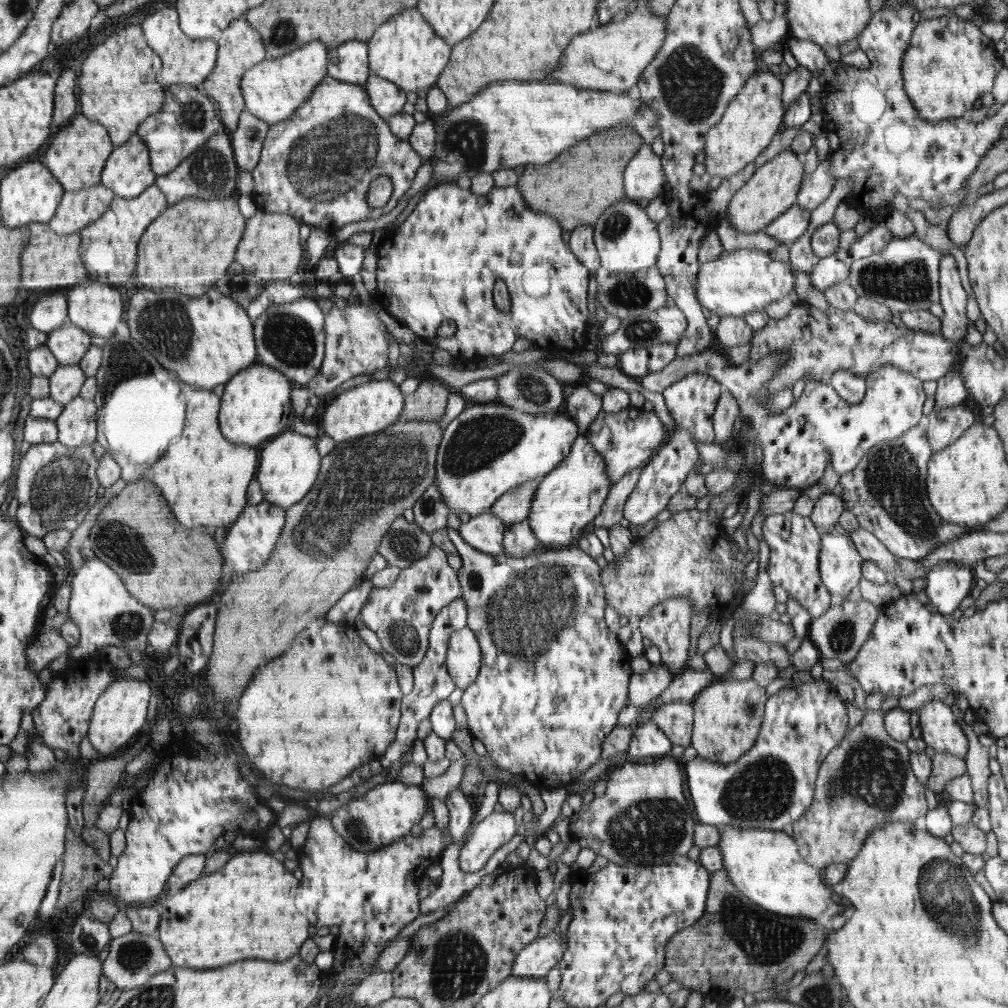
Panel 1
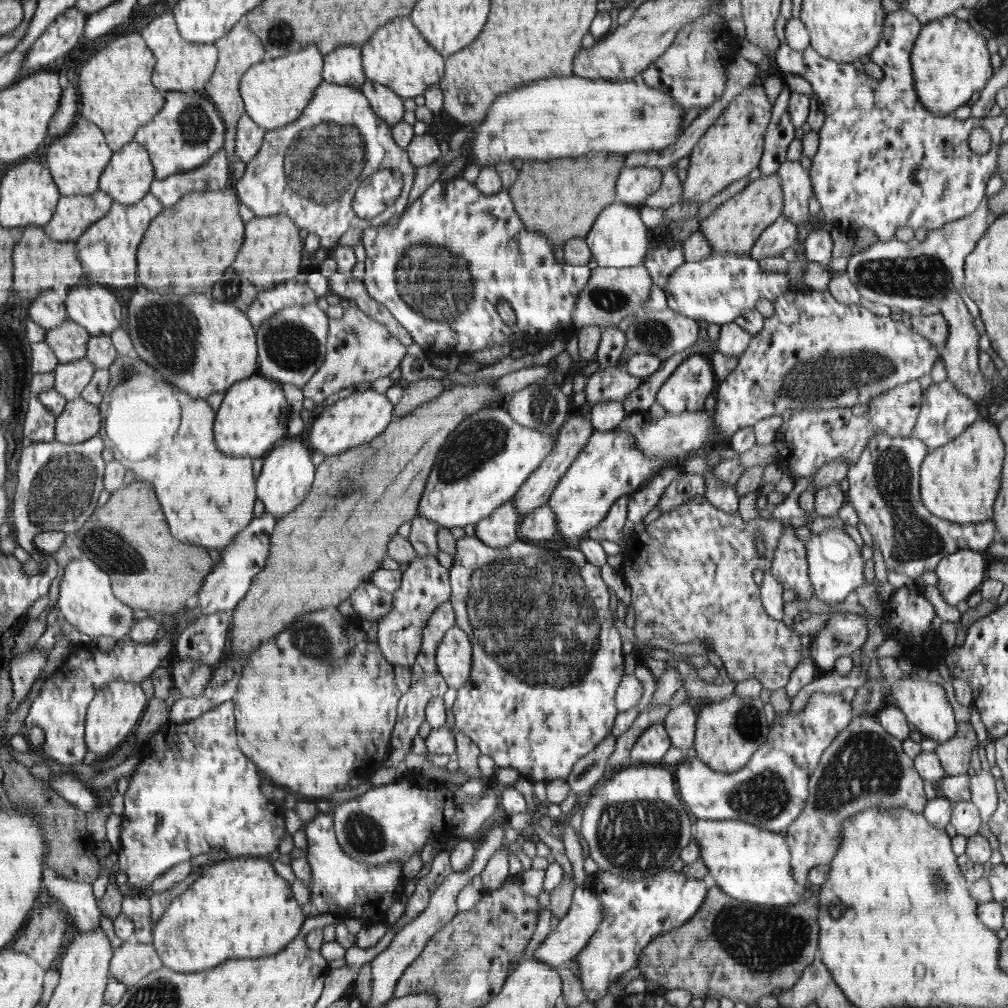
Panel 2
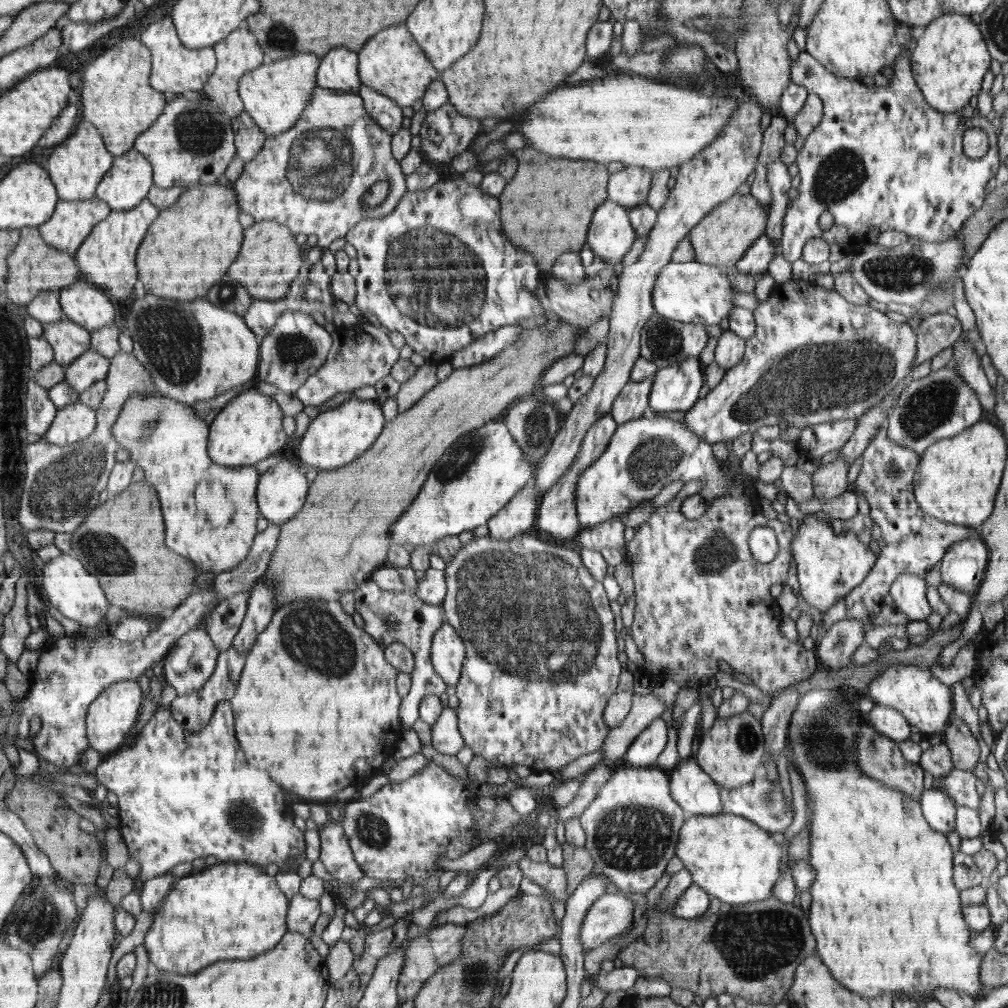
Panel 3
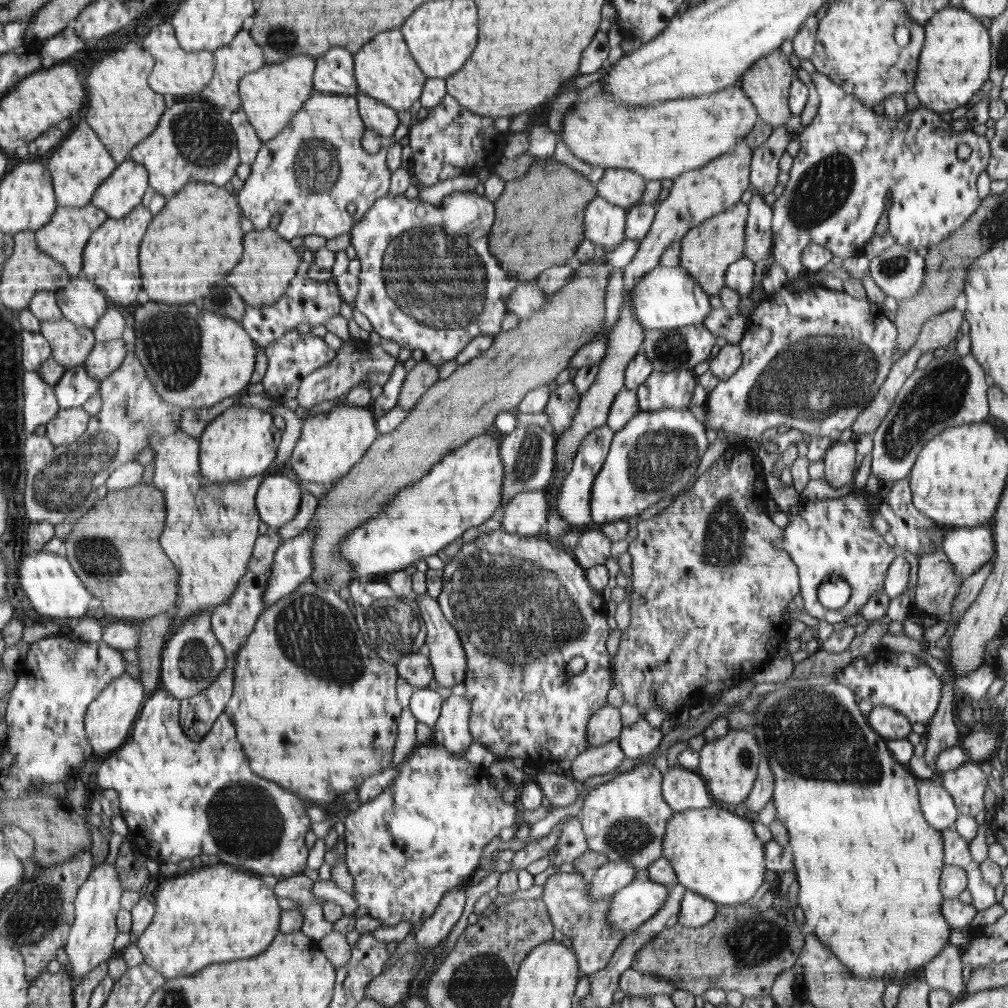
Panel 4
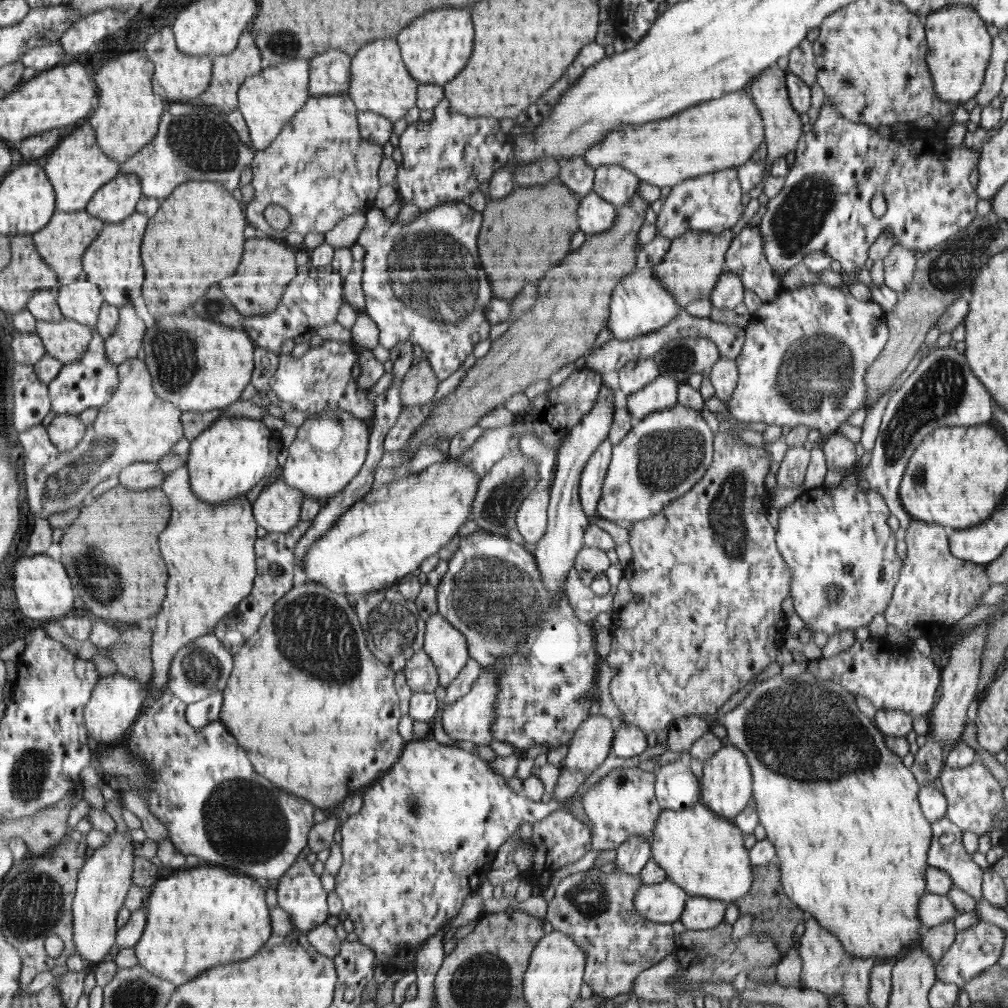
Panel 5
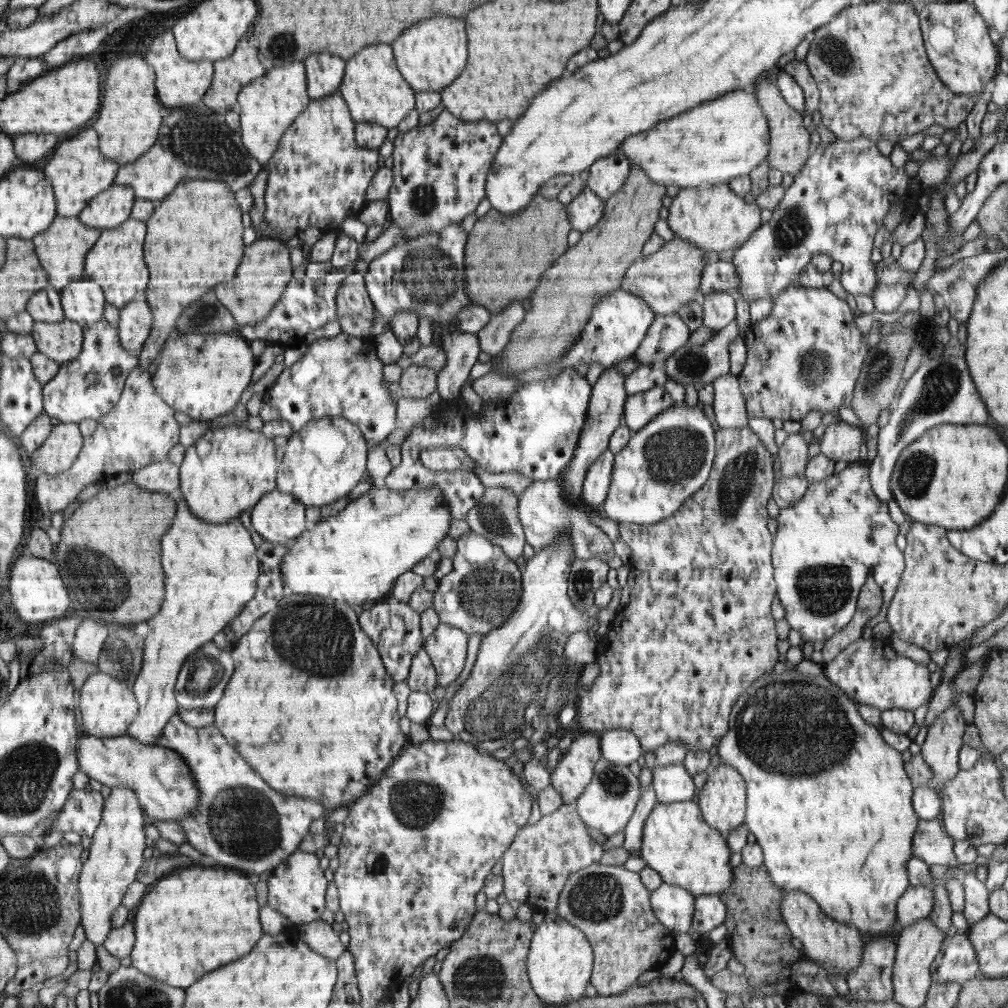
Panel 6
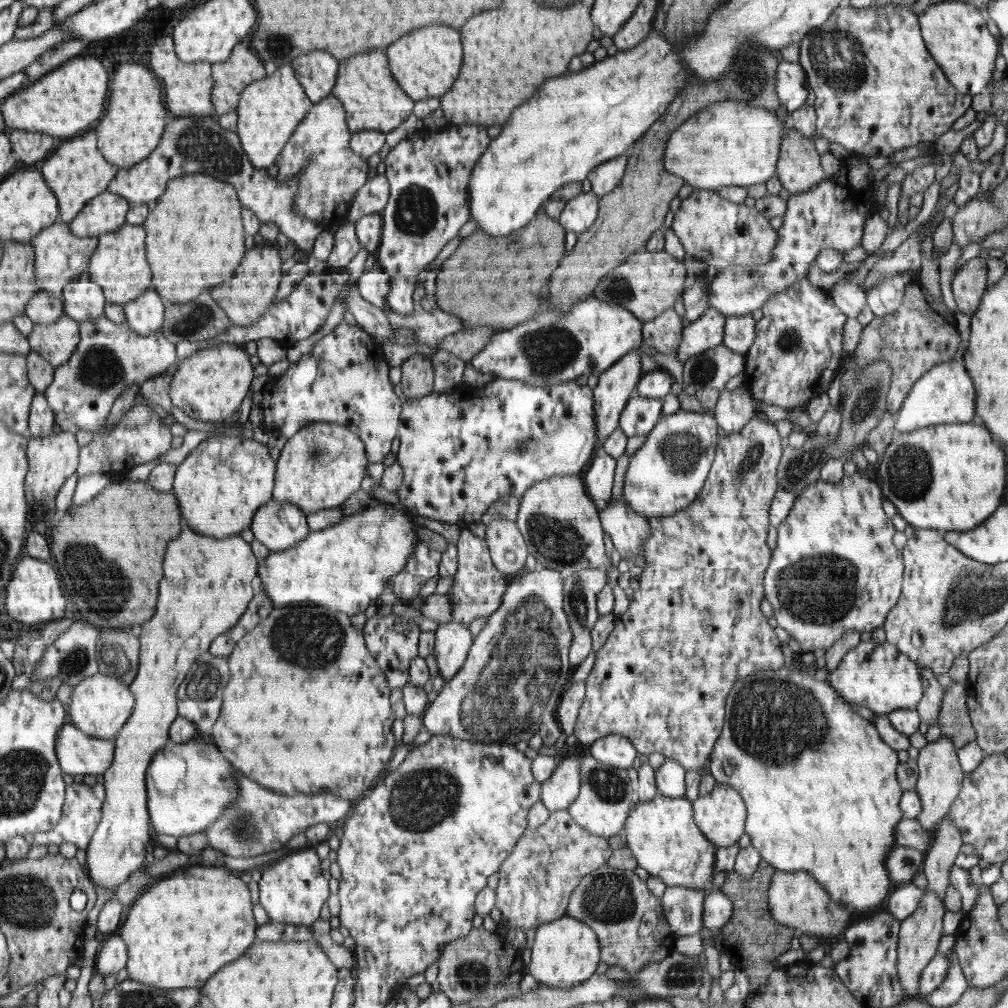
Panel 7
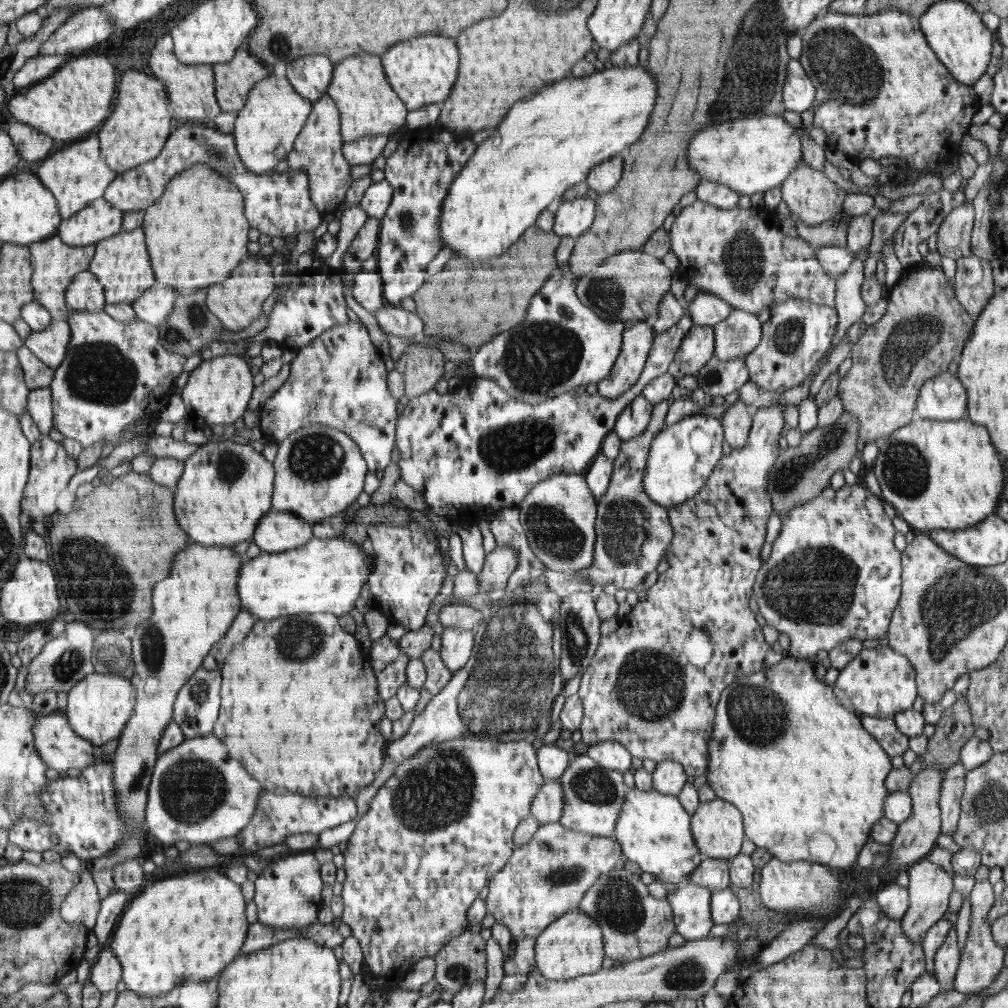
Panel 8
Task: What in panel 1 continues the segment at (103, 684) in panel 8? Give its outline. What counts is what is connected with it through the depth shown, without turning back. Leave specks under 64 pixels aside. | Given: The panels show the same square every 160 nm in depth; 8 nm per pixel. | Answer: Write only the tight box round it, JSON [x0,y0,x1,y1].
[88,678,150,758]

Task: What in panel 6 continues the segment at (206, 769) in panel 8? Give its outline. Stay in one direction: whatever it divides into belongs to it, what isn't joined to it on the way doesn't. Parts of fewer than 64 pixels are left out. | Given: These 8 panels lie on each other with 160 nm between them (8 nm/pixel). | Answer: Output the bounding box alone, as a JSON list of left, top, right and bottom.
[78,734,201,820]

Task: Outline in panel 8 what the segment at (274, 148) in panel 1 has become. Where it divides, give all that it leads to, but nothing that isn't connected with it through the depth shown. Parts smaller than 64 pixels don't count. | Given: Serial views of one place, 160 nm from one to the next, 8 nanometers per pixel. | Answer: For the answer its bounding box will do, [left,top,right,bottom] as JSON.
[287,95,352,214]

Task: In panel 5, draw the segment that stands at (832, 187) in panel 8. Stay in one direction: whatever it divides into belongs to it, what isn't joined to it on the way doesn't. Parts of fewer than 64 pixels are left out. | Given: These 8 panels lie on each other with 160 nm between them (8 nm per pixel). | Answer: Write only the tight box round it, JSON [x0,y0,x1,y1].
[747,66,803,198]

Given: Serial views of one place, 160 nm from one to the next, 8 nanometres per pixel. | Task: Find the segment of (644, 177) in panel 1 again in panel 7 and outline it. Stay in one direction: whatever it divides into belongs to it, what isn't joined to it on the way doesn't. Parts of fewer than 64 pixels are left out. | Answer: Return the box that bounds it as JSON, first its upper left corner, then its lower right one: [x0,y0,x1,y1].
[587,154,628,197]

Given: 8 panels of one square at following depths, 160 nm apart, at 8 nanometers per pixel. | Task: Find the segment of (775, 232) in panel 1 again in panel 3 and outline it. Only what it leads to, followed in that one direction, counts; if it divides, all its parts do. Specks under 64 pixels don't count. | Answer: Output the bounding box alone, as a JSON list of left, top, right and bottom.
[735,234,780,277]

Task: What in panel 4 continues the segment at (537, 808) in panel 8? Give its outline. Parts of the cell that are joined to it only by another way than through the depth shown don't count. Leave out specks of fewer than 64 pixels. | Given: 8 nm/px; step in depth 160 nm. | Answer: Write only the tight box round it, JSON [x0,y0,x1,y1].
[588,705,623,747]

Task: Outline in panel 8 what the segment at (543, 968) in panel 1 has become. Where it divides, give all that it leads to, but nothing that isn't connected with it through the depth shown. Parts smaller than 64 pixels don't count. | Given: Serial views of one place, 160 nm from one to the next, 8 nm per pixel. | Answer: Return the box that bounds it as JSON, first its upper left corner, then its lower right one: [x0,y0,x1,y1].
[666,882,713,941]

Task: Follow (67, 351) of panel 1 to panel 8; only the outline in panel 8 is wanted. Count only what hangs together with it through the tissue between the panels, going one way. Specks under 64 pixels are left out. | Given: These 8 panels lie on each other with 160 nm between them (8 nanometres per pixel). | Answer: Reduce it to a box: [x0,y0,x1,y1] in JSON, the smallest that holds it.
[24,319,71,369]

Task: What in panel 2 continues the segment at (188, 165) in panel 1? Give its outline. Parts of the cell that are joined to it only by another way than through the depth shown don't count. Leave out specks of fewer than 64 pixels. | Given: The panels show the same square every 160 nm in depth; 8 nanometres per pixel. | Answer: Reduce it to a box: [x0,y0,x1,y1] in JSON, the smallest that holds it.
[150,148,231,207]

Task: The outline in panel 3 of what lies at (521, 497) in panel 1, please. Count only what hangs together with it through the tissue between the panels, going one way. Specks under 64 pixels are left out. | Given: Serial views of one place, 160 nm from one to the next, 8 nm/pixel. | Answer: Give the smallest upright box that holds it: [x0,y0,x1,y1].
[533,95,762,495]

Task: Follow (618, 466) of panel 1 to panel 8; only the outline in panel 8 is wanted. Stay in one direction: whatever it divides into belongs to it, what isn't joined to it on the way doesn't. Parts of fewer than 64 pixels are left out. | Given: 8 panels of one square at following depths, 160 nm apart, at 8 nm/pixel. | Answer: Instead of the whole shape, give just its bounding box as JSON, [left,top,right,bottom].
[744,298,839,393]

